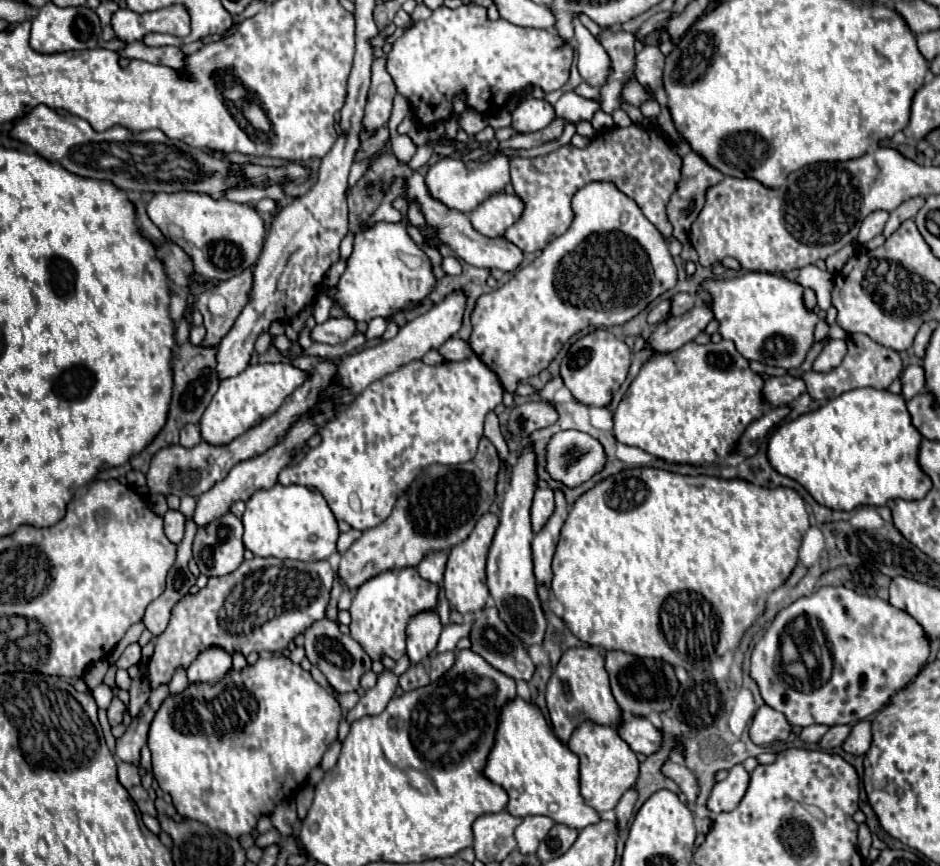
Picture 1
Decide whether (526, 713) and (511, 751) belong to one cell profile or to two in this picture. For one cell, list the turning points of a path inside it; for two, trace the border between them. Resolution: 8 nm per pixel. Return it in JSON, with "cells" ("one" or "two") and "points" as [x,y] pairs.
{"cells":"one","points":[[520,733]]}

